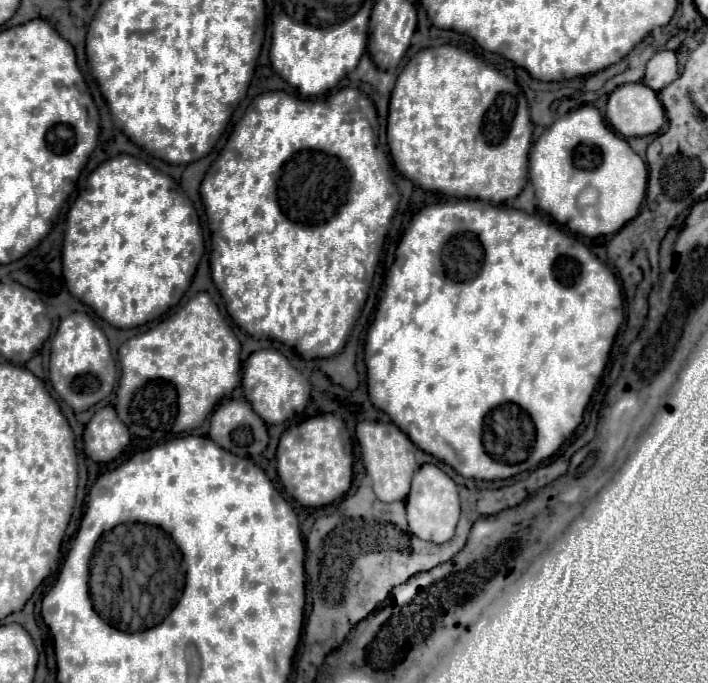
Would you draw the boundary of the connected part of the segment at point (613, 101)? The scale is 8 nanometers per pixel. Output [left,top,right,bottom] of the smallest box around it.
[606,82,664,138]

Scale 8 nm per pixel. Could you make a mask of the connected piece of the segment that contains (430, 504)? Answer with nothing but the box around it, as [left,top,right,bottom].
[406,464,460,542]

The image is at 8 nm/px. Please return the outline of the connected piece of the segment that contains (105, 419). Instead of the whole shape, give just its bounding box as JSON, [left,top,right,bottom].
[84,406,130,462]

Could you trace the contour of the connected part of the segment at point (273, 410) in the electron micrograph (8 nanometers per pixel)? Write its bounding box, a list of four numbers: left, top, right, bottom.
[242,350,310,424]

